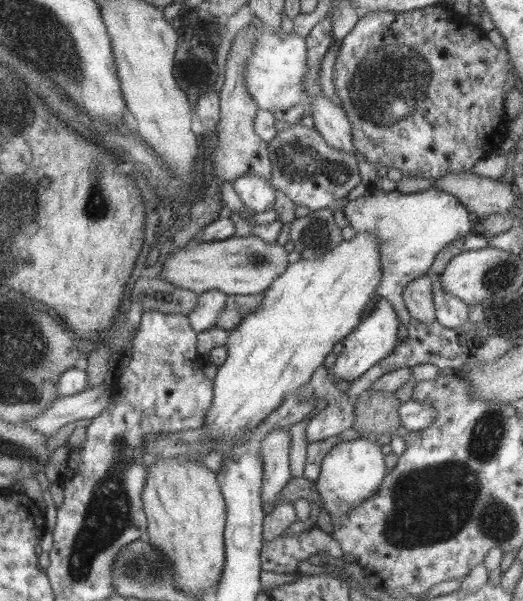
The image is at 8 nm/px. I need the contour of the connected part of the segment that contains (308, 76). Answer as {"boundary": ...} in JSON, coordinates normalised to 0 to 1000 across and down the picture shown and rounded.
{"boundary":[[[620,27],[618,35],[606,37],[583,62],[583,80],[587,80],[587,118],[579,131],[583,156],[606,156],[612,148],[606,143],[604,130],[610,121],[610,98],[618,95],[625,82],[639,72],[633,62],[633,38],[629,28]]]}

